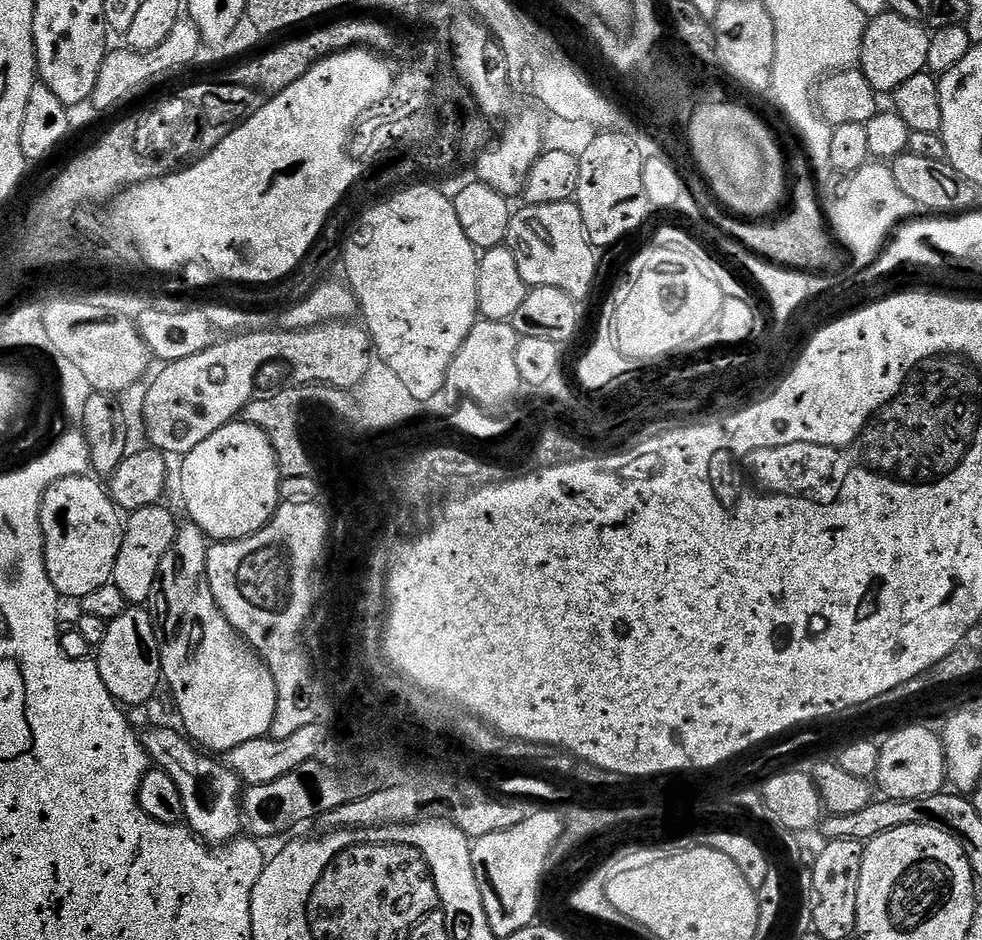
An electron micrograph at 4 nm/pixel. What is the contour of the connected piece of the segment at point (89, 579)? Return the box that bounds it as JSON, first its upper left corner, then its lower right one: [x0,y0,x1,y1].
[40,474,122,602]

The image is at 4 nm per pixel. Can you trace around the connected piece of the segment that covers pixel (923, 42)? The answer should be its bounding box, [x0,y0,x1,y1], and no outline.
[858,10,929,94]

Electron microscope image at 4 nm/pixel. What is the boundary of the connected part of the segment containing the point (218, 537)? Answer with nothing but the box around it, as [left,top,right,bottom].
[179,422,282,542]

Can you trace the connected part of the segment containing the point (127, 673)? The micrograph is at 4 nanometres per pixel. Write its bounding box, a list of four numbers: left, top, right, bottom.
[94,606,162,706]

